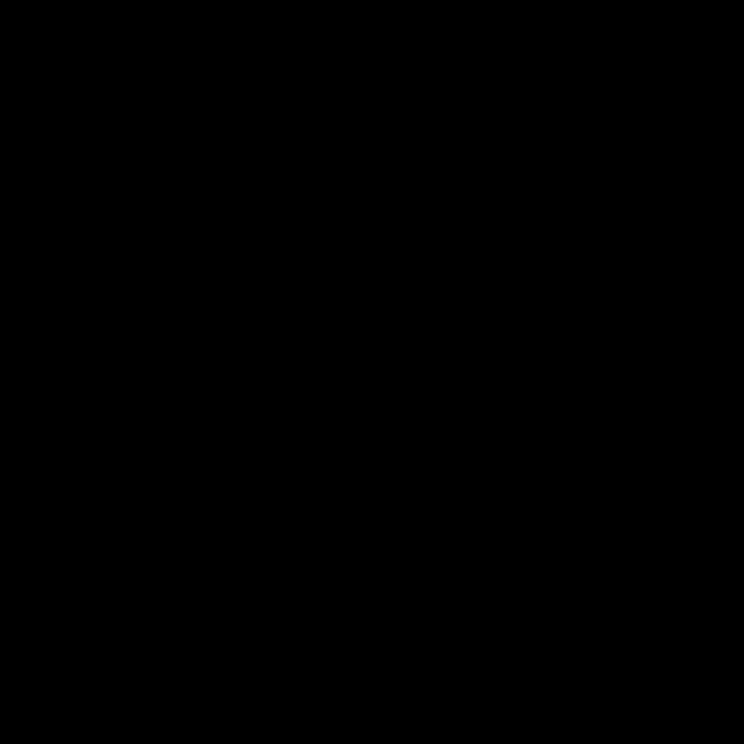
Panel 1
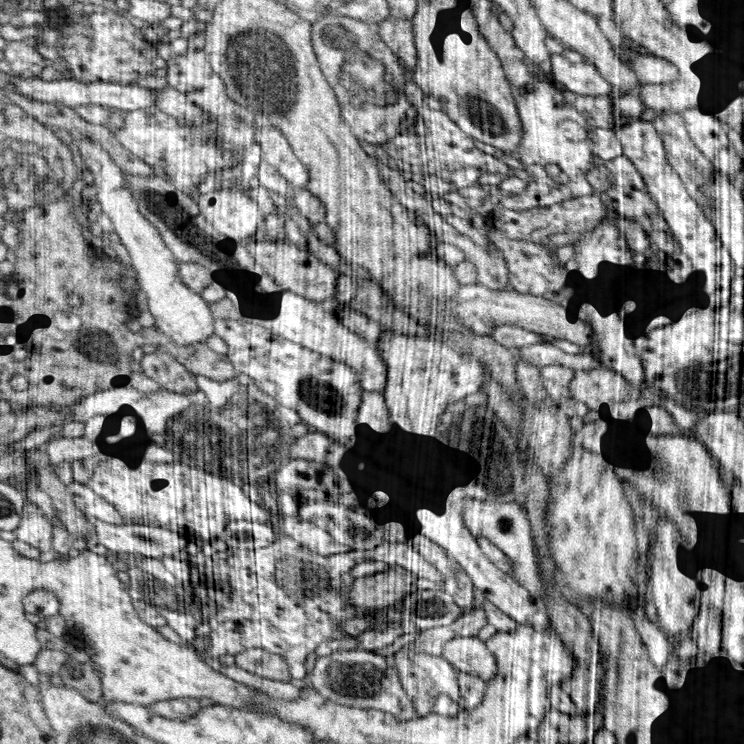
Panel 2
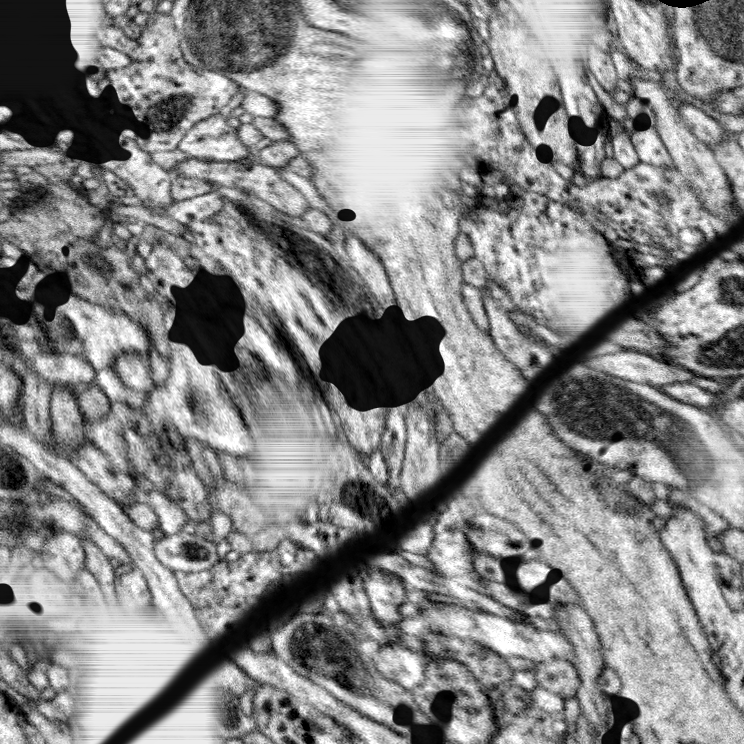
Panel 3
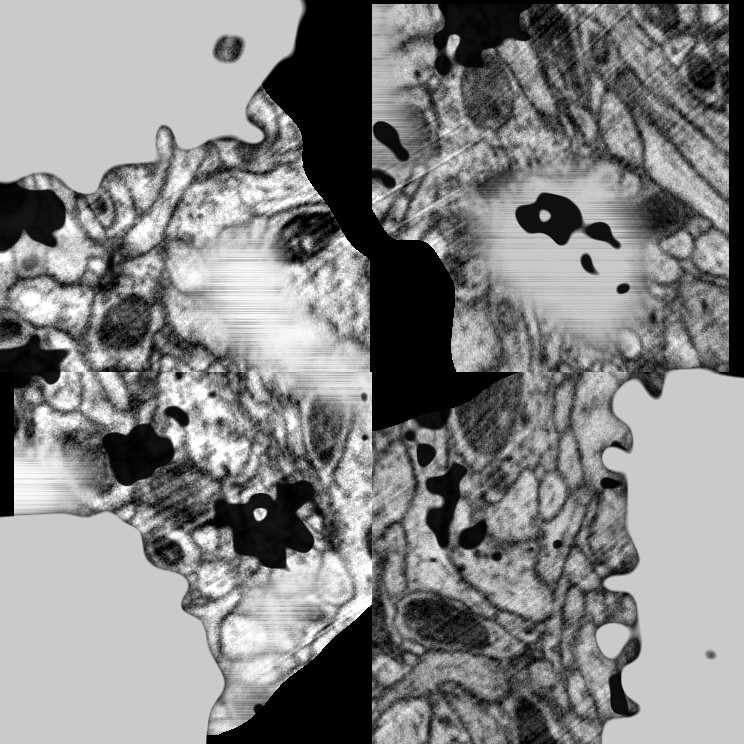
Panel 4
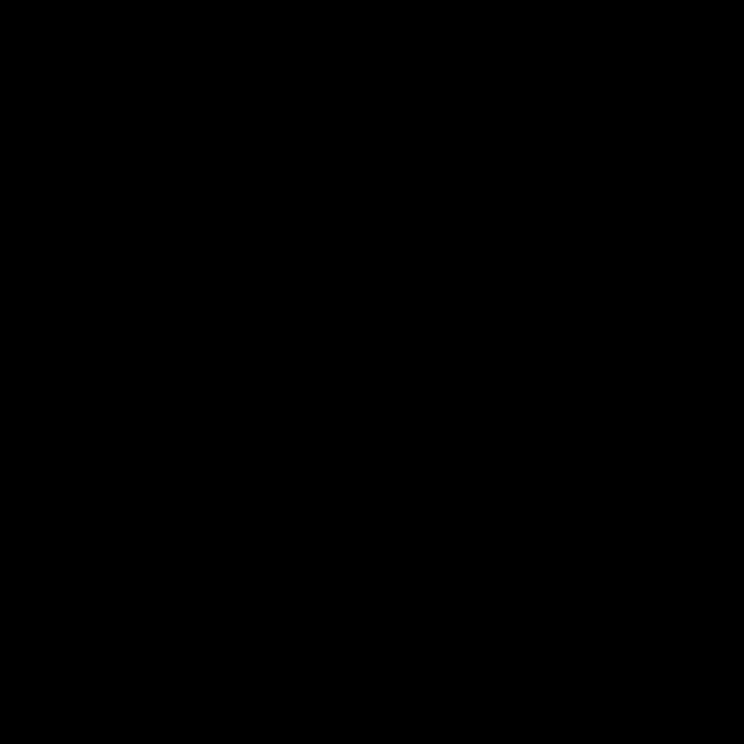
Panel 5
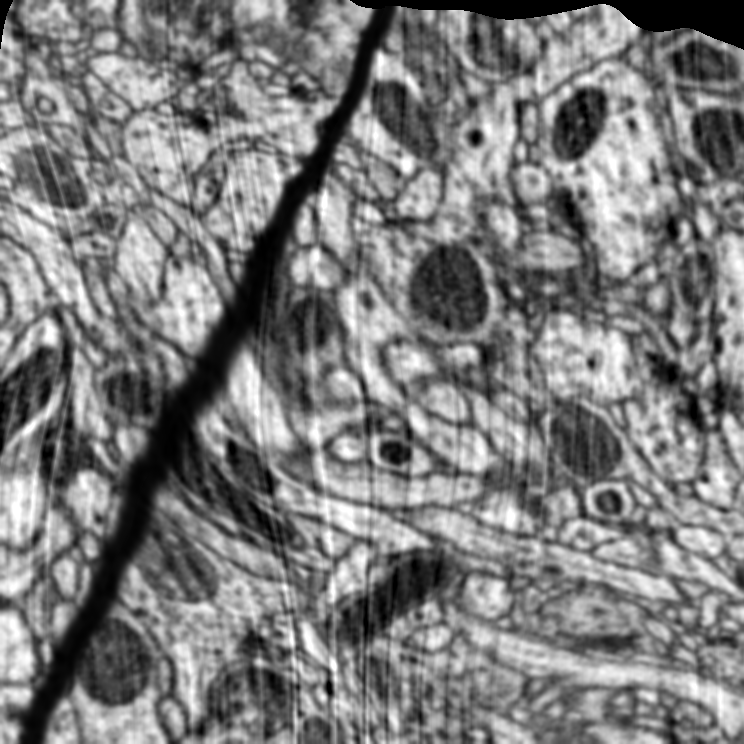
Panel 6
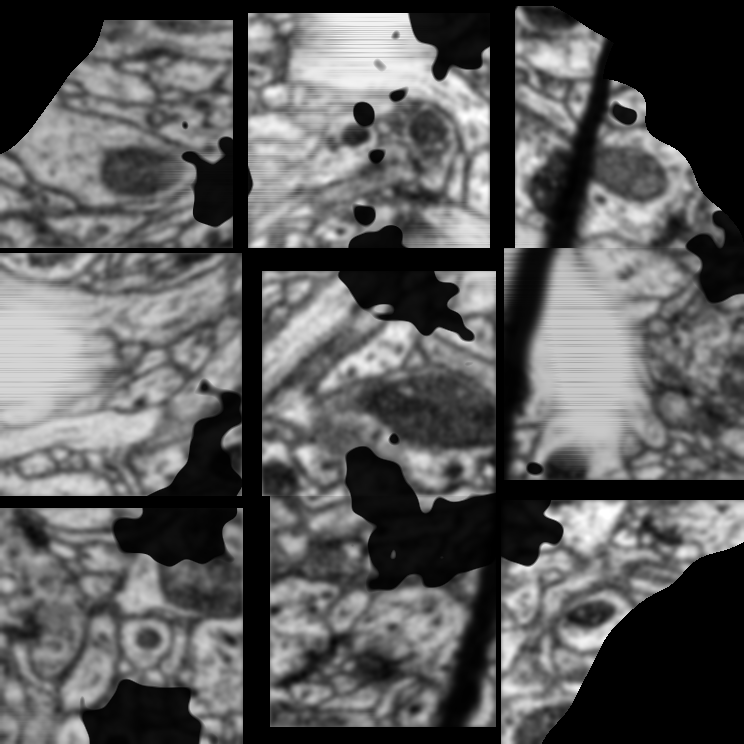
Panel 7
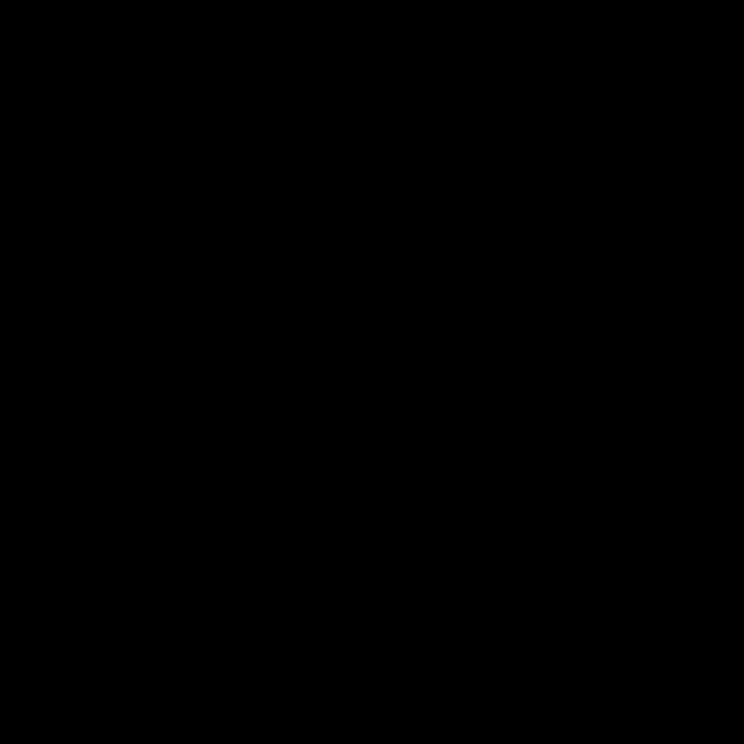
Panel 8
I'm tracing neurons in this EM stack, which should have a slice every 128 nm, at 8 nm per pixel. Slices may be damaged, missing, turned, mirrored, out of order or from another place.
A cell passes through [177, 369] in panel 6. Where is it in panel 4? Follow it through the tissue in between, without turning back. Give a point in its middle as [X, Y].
[430, 569]

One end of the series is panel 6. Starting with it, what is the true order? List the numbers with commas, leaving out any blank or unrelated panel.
6, 4, 7, 2, 3

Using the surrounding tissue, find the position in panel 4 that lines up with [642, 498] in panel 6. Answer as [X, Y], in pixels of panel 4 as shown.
[210, 567]

